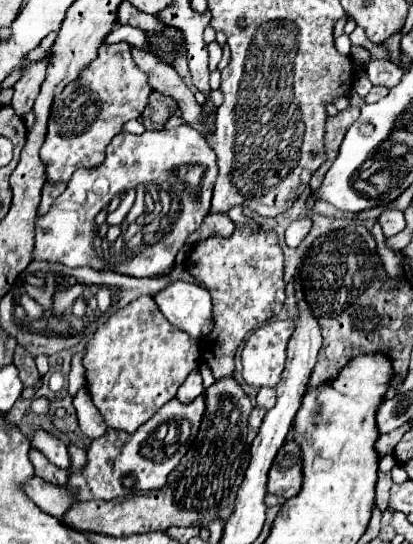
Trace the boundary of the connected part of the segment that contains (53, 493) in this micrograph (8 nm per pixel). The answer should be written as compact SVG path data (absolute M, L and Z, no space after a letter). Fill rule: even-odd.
M40 477L30 479L30 483L26 485L26 493L42 511L58 519L64 519L64 511L68 511L68 507L72 507L72 503L78 501L72 499L72 495L68 495L68 485L56 487L54 483L44 483L44 479Z

